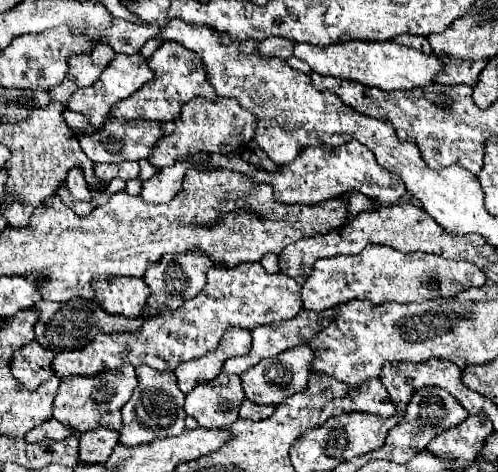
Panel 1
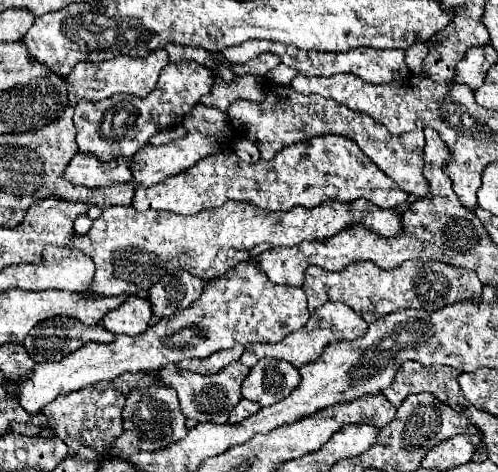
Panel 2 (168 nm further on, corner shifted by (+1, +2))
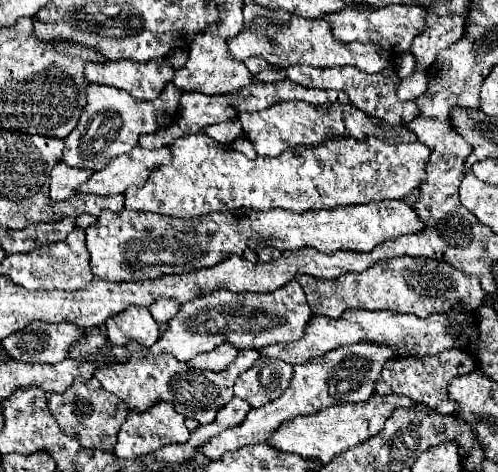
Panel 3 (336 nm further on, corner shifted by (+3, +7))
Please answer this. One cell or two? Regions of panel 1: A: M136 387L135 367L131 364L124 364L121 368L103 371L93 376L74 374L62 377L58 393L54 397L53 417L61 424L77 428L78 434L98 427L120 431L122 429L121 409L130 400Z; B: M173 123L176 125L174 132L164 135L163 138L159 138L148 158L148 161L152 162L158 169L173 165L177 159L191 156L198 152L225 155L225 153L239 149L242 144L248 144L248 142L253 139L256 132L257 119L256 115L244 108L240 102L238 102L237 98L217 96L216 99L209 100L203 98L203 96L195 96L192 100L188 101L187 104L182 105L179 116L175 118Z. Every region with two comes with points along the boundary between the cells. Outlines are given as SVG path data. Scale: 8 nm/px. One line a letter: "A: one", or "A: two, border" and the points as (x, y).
A: one
B: one

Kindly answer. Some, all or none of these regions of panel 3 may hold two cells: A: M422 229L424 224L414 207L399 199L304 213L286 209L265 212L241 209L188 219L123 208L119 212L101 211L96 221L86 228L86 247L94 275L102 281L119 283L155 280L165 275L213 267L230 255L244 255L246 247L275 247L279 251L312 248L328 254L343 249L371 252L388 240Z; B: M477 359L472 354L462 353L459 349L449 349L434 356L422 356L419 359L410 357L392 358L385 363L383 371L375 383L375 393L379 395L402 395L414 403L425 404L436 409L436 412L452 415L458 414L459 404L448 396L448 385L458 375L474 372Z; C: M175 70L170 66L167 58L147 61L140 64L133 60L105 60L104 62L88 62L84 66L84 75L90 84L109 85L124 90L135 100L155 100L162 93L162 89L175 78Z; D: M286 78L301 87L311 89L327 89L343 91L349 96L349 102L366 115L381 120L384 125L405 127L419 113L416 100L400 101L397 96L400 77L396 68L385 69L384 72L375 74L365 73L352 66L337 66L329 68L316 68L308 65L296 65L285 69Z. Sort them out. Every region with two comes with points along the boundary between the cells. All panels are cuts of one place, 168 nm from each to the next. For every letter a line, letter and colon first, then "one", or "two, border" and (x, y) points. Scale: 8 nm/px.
A: one
B: one
C: one
D: one

